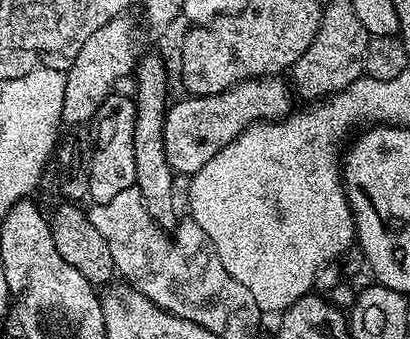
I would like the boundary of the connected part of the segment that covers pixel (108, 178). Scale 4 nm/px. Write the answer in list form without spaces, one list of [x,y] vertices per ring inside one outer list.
[[[111,94],[99,105],[99,109],[91,120],[91,161],[89,162],[89,194],[88,198],[93,203],[111,201],[123,189],[131,189],[137,182],[135,177],[135,113],[136,102],[130,96]]]

